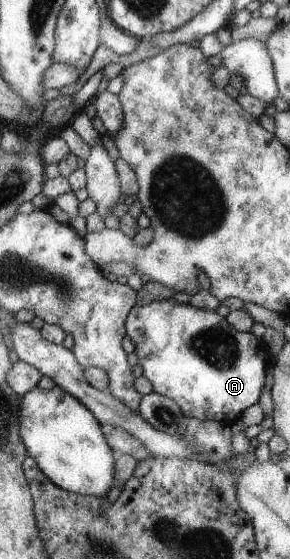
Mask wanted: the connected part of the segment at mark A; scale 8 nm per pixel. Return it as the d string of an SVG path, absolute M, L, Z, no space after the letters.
M174 298L136 303L128 314L126 331L134 344L143 376L152 383L154 392L175 400L186 419L218 421L230 426L249 406L259 403L271 359L267 348L252 332L236 331L231 322L216 310L197 308L190 303L182 304Z

